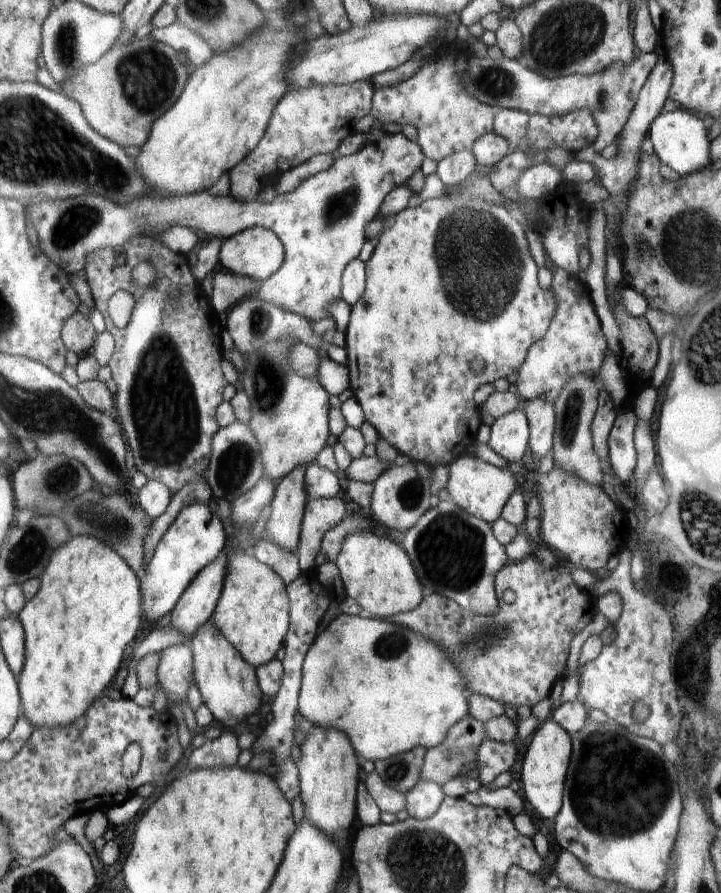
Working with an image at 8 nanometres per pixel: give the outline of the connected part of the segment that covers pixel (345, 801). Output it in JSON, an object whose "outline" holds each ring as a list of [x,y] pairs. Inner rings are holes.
{"outline":[[[316,728],[304,739],[301,749],[301,760],[298,762],[298,770],[302,783],[302,802],[304,812],[318,829],[321,830],[332,842],[344,840],[344,830],[350,829],[354,822],[354,810],[356,810],[356,786],[358,784],[358,772],[360,766],[356,762],[356,752],[349,738],[336,732],[336,730],[324,730]]]}

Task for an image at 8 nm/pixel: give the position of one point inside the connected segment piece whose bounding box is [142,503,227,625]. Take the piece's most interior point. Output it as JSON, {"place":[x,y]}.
{"place":[196,538]}

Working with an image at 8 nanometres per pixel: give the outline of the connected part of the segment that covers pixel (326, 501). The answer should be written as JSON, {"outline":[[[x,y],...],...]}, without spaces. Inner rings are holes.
{"outline":[[[308,497],[305,516],[301,522],[301,535],[295,554],[302,571],[315,569],[316,554],[321,552],[323,536],[346,517],[346,506],[342,497]]]}

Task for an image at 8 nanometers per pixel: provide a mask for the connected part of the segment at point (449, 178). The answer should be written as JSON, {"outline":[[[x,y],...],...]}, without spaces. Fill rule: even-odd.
{"outline":[[[471,150],[458,151],[452,153],[452,156],[444,157],[439,162],[436,173],[446,187],[458,187],[477,168],[477,160]]]}

